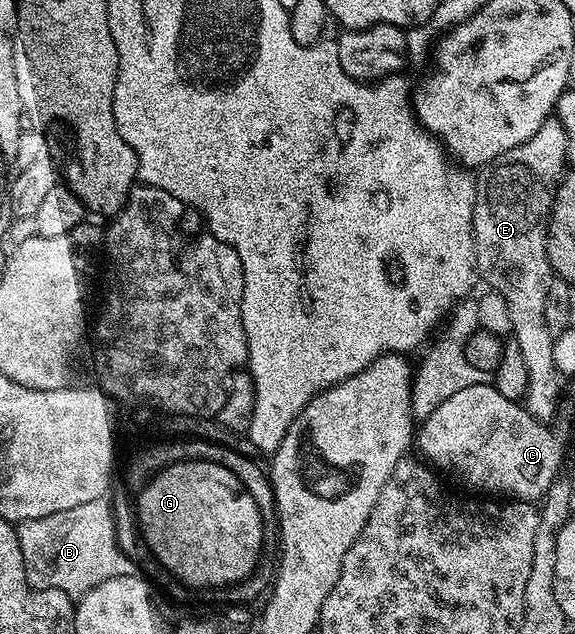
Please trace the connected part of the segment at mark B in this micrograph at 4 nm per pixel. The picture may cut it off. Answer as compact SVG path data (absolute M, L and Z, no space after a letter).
M106 499L85 502L81 506L73 506L73 510L61 510L45 518L24 520L18 525L17 531L25 562L25 574L32 589L61 592L65 596L78 598L93 590L93 586L101 586L101 582L109 582L109 578L136 575L134 562L124 554L121 546L117 546L113 510Z

